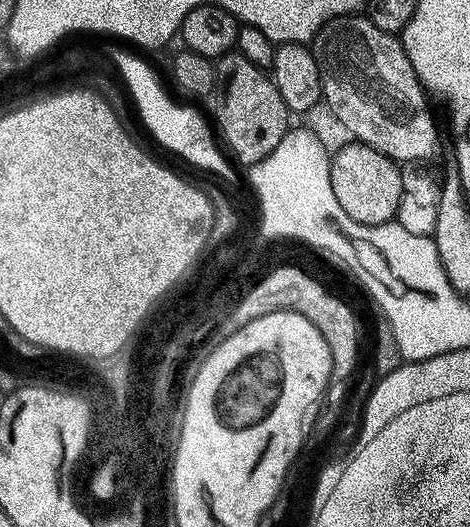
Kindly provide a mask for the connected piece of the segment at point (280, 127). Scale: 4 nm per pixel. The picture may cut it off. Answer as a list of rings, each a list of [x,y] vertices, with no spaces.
[[[239,50],[219,57],[218,76],[222,84],[224,80],[224,93],[220,96],[216,120],[220,123],[219,135],[224,135],[228,143],[227,151],[232,151],[244,166],[262,162],[290,131],[290,113],[286,102],[282,102],[282,94],[278,94],[271,75],[265,69],[254,66],[254,62],[247,60]]]

